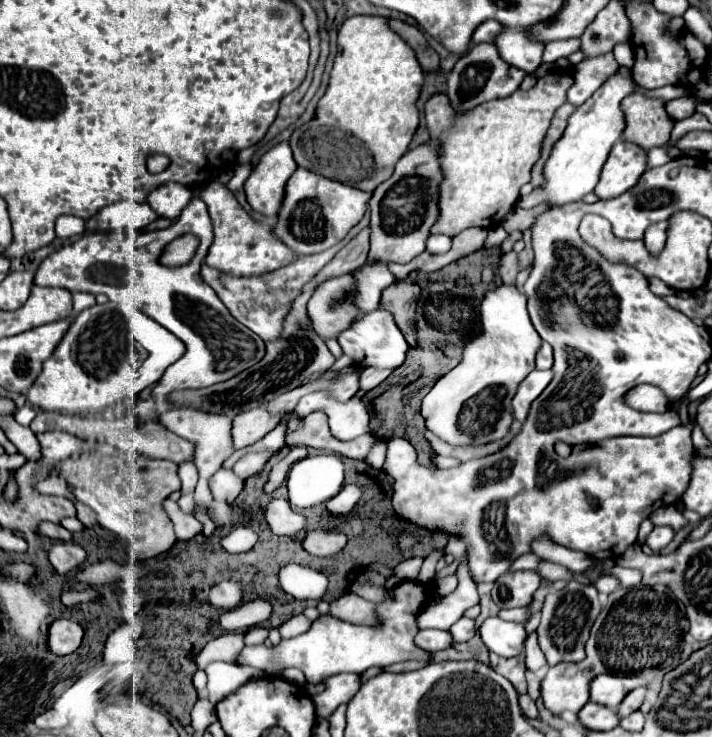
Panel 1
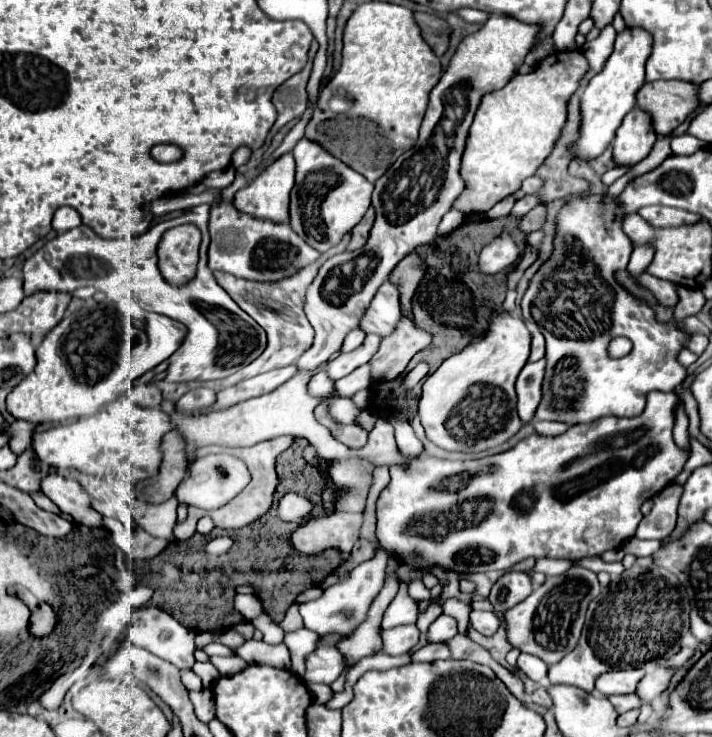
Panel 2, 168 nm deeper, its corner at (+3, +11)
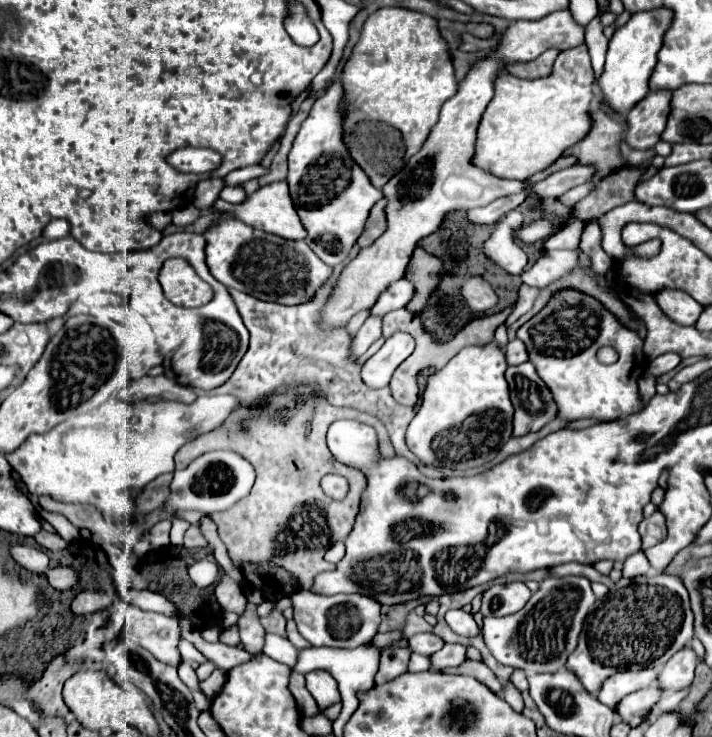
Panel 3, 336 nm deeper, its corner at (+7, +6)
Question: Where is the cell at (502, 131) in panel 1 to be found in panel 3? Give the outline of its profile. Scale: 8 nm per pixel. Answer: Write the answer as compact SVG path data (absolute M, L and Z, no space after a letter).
M586 45L562 51L554 63L554 69L548 77L526 81L510 75L508 71L500 73L496 79L496 93L494 99L488 103L476 137L476 153L472 157L472 165L484 169L500 179L530 179L538 171L548 169L574 141L580 141L590 129L588 119L588 105L592 101L592 83L594 83L594 69L590 65L590 55Z

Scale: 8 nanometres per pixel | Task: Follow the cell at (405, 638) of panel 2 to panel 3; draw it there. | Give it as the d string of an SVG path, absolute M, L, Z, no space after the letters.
M386 647L380 657L380 669L376 673L376 685L392 681L394 677L406 673L408 659L412 649L410 647Z

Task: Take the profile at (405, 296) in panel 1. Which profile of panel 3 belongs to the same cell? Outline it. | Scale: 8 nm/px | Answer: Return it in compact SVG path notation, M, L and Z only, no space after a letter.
M416 247L408 269L406 269L406 279L414 283L414 297L410 299L410 303L406 305L408 311L412 313L420 313L430 297L430 293L434 291L434 287L438 287L440 283L440 269L442 269L442 261L438 257L428 255L424 249Z

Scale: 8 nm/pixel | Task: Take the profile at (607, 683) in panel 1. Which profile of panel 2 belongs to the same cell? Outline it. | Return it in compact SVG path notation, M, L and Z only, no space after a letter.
M618 670L618 672L606 672L596 680L596 690L604 696L612 694L630 694L636 690L638 680L642 680L644 670Z

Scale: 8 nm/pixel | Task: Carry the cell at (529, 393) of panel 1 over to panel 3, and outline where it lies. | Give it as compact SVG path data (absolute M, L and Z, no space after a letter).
M530 361L510 367L506 371L506 381L510 385L510 397L516 411L514 435L538 431L550 419L554 419L556 405Z

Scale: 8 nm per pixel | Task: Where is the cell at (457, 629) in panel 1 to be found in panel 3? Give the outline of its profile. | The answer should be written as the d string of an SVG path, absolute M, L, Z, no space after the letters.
M418 633L418 635L410 637L408 643L410 643L412 651L416 651L420 655L432 655L444 647L444 639L434 633Z

